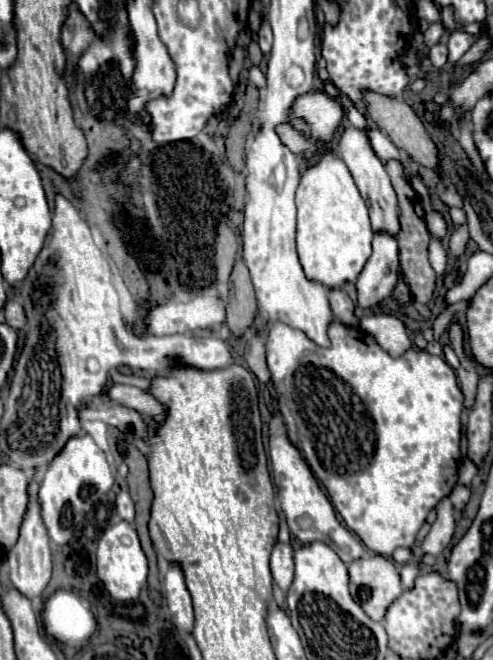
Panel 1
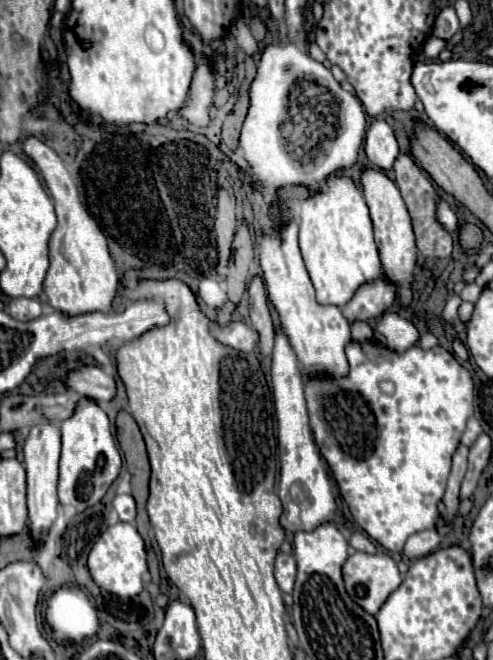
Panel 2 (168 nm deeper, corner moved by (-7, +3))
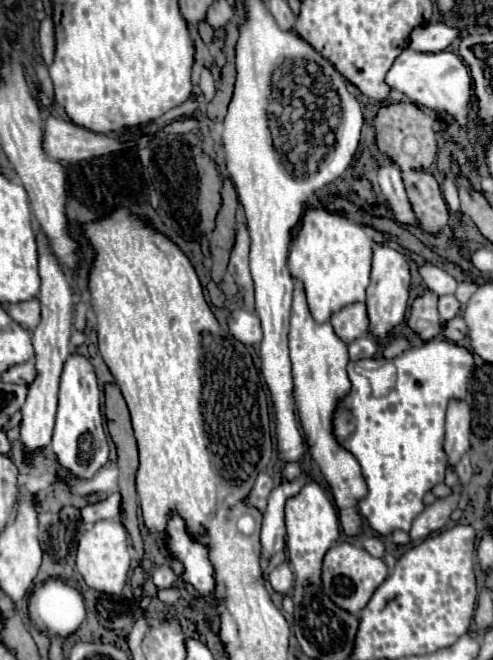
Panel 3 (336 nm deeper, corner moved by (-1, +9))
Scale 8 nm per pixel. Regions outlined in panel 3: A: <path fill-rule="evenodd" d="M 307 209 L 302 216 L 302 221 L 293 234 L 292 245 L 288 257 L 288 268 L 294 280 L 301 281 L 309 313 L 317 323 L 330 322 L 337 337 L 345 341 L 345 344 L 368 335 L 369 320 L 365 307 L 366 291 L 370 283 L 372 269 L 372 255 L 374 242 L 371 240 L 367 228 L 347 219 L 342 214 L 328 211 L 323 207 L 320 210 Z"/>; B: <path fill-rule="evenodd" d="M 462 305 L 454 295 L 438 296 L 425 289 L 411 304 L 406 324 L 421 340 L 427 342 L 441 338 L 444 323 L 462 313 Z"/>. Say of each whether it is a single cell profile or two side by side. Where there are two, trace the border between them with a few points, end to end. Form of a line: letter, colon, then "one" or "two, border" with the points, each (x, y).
A: two, border (363, 302), (353, 302), (341, 307), (330, 316), (330, 321)
B: two, border (438, 296), (437, 311), (439, 319), (443, 323)

